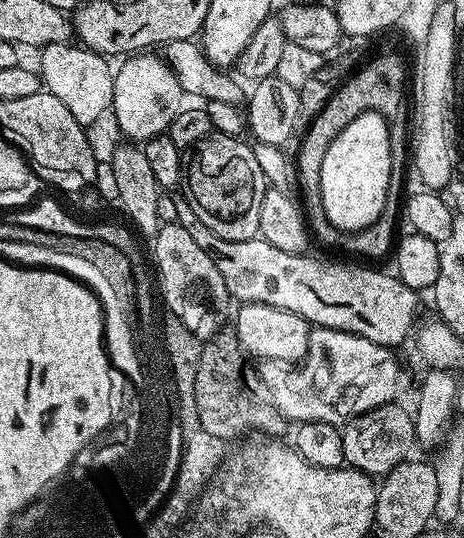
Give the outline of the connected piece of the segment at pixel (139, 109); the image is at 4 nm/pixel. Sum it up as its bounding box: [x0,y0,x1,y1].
[111,51,183,143]

